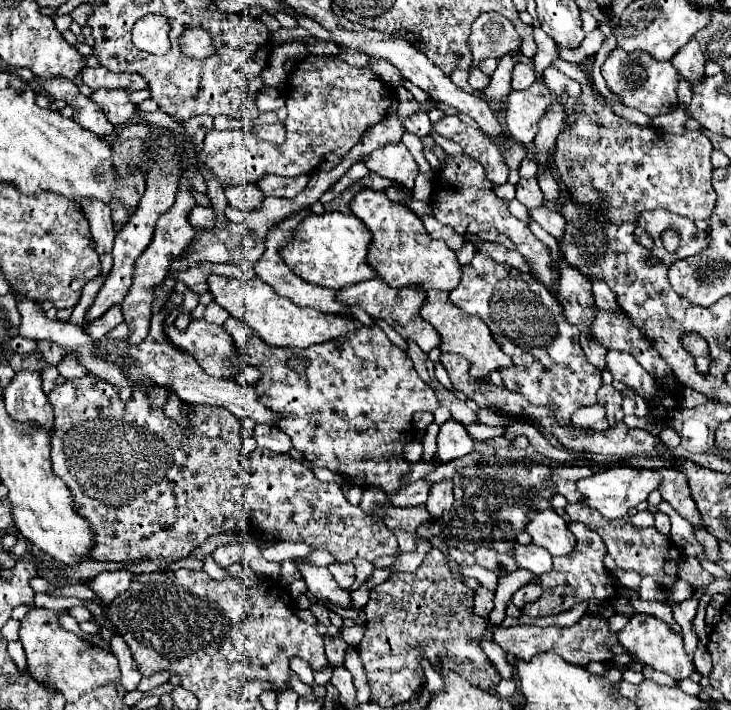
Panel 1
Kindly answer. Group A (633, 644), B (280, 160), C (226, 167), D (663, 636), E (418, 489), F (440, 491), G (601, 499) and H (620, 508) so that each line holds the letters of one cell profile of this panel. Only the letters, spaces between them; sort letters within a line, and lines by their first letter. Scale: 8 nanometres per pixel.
A D
B C
E
F
G H

